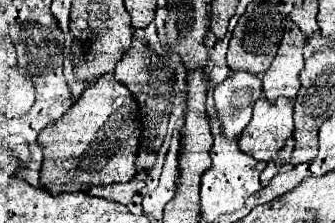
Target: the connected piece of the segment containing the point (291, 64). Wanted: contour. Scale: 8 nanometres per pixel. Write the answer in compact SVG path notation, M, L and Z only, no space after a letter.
M292 25L284 33L278 53L270 69L262 77L262 89L268 103L274 103L278 97L286 97L286 99L296 97L300 87L298 73L304 67L304 57L302 57L304 43L306 43L306 37L296 25Z

